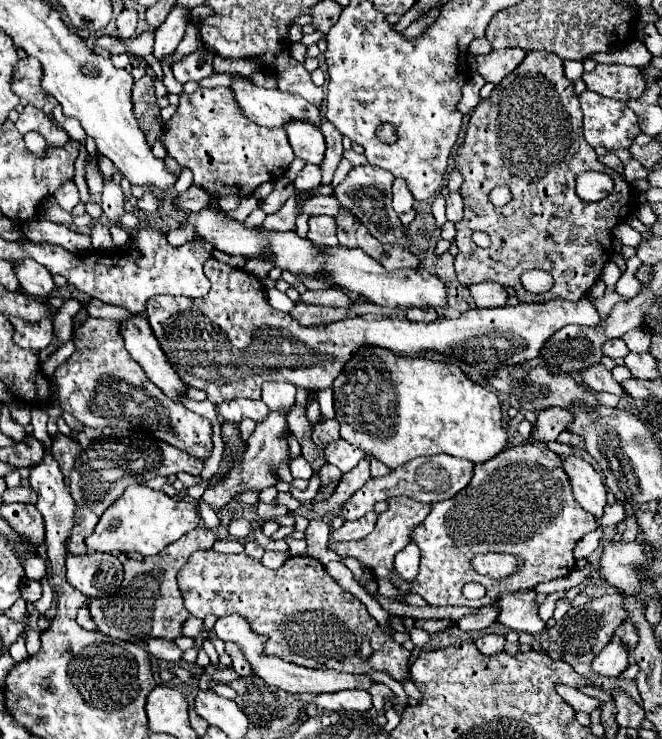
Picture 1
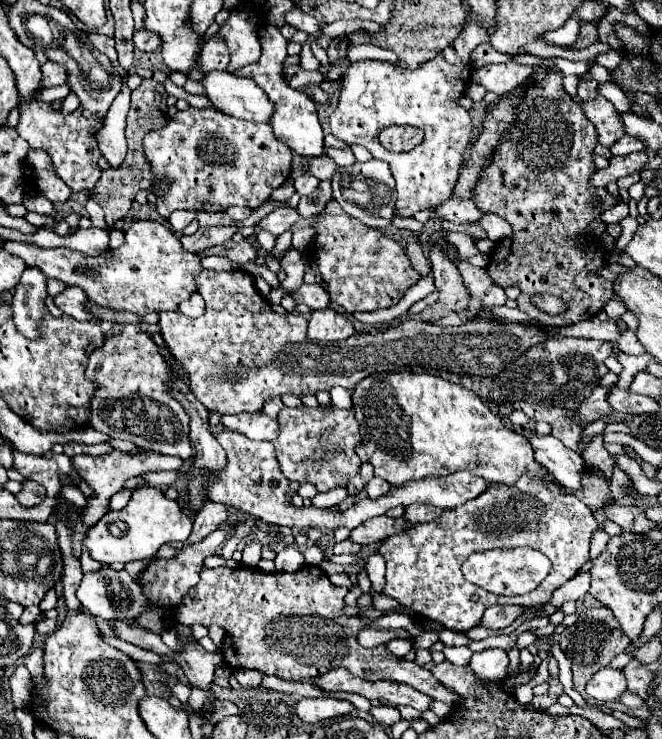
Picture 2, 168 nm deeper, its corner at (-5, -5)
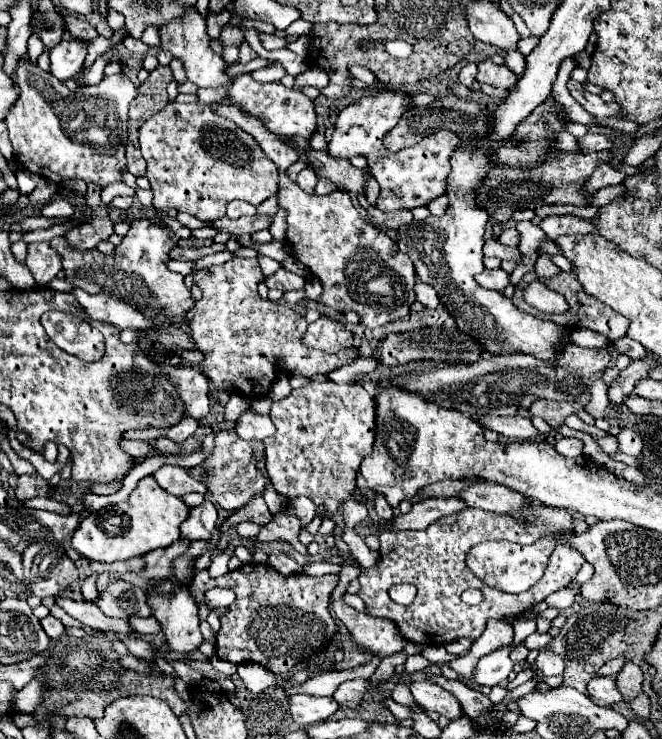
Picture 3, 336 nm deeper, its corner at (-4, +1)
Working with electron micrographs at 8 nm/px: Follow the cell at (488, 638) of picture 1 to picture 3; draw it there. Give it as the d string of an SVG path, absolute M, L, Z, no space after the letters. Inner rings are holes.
M504 645L484 657L478 659L478 665L474 669L474 679L480 685L500 685L502 681L508 679L508 675L512 673L512 659L510 659L510 651L514 649L514 645Z

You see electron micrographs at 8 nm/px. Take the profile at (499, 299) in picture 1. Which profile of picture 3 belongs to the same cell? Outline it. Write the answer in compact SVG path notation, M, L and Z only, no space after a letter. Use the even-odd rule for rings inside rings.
M484 269L480 275L476 275L476 283L482 285L484 289L494 289L494 291L504 291L510 281L508 273L504 269Z

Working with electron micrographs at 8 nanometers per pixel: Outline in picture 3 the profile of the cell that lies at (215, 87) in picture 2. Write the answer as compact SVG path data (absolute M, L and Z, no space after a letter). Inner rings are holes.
M196 5L194 7L186 7L184 15L180 15L180 19L172 19L170 23L164 23L160 29L160 49L170 51L174 55L174 59L182 61L184 71L188 75L188 81L192 81L198 87L224 87L230 91L232 87L232 77L226 73L228 65L224 63L224 59L210 47L210 35L206 33L206 19L198 13Z

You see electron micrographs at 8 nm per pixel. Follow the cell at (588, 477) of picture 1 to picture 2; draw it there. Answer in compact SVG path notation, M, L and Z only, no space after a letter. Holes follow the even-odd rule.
M535 431L531 435L529 443L535 451L535 461L539 465L543 465L561 485L565 485L569 489L579 489L585 461L581 459L581 455L577 451L567 449L553 435L537 435Z

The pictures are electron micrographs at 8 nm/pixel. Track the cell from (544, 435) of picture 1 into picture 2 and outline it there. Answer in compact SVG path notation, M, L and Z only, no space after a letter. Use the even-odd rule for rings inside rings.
M597 387L595 393L591 393L591 397L587 397L587 401L583 401L583 405L579 407L577 411L577 417L583 421L583 423L591 423L591 421L597 421L601 417L607 417L613 413L613 407L609 405L607 401L607 393L609 393L611 387Z

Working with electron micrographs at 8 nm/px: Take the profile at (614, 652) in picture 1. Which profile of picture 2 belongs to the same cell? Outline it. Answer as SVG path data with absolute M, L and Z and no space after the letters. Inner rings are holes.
M603 667L599 673L591 677L587 683L587 695L591 695L599 703L609 703L609 701L619 701L619 697L625 693L627 681L623 671Z

